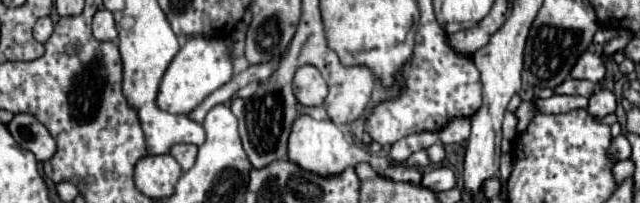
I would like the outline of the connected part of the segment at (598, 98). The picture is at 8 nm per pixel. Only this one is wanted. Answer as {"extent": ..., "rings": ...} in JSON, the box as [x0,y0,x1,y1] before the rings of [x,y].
{"extent":[587,89,617,117],"rings":[[[599,89],[599,91],[595,91],[595,95],[589,97],[587,111],[593,117],[605,117],[605,115],[613,113],[615,109],[617,109],[617,99],[615,99],[613,91],[609,91],[609,89]]]}

